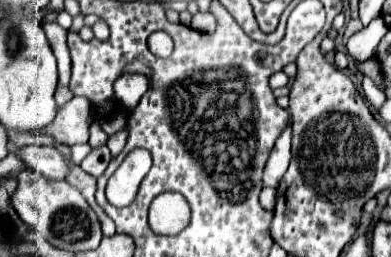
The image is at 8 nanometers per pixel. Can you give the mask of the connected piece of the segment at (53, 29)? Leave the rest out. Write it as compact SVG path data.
M45 22L43 28L59 64L59 84L69 84L71 58L69 58L69 48L67 48L67 30L61 28L57 22Z

